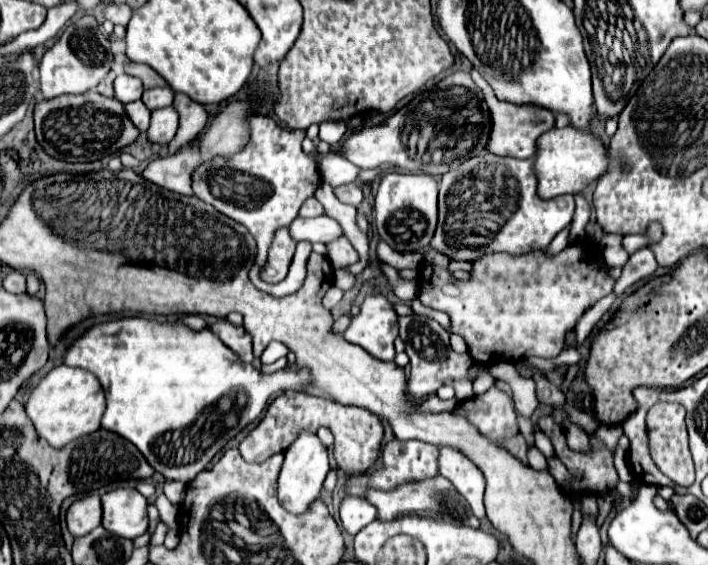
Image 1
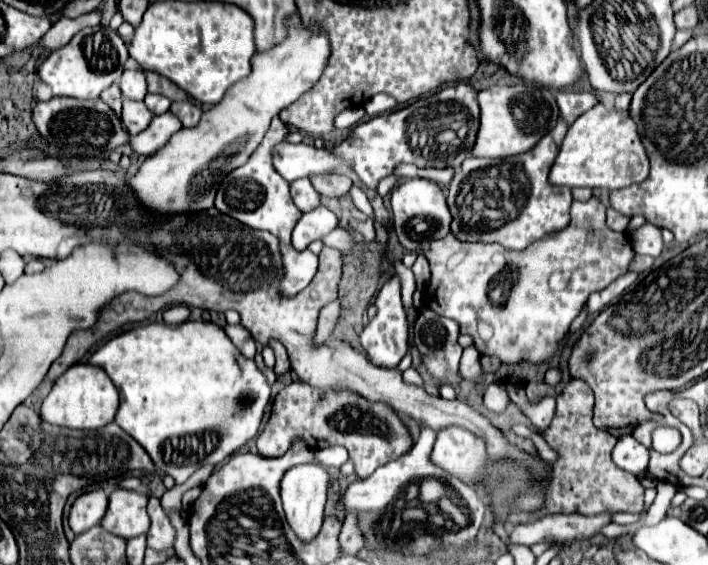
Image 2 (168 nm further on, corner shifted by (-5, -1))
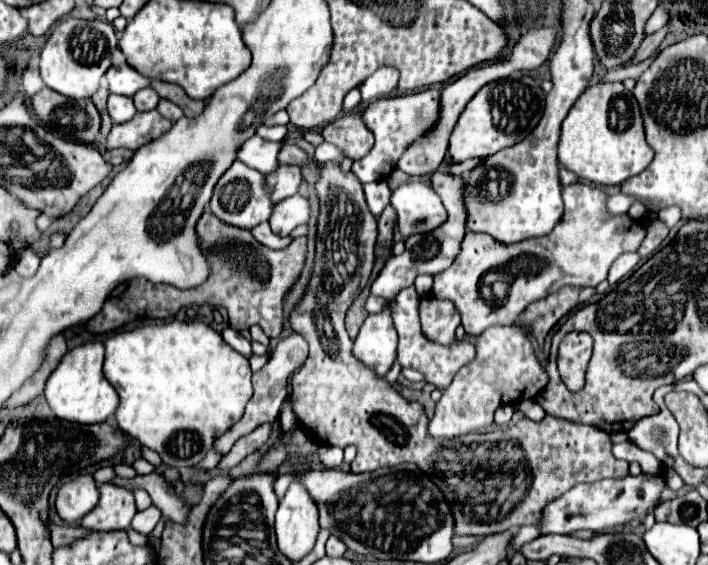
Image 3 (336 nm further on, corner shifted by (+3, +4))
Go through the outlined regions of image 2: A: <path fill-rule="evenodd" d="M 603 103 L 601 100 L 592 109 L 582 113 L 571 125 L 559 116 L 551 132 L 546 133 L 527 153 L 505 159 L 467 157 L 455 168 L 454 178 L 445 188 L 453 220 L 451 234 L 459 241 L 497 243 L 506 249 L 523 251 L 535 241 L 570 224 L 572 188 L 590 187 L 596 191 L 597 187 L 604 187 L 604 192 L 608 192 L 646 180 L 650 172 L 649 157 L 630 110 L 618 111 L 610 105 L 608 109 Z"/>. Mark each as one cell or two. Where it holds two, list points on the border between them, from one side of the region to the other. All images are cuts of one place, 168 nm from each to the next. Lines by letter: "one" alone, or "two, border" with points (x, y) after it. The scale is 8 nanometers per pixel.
A: two, border (569, 125), (552, 161), (548, 179), (552, 184), (563, 185), (570, 189)

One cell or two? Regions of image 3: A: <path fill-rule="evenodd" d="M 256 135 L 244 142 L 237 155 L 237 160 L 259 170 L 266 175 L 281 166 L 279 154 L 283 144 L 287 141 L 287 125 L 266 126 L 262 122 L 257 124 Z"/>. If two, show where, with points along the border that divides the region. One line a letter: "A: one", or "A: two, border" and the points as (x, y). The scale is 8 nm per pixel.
A: two, border (256, 135), (271, 141), (285, 141)

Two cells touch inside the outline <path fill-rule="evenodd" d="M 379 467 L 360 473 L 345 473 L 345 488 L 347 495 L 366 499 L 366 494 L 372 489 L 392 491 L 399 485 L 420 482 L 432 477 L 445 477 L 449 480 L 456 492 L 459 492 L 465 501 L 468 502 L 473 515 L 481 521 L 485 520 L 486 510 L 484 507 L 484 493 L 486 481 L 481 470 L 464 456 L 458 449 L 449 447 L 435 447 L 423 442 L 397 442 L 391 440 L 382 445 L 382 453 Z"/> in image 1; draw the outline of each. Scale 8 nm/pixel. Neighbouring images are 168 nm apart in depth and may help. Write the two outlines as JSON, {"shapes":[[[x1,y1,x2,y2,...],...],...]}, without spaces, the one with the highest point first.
{"shapes":[[[397,439,391,440,391,442,382,445,380,461,380,466,374,467,374,470,360,473,345,473,347,495,366,499,367,492,372,489,392,491,399,485,425,481,440,475,438,447,431,446,431,444,423,444,423,442,397,442]],[[438,447,440,477,449,480,456,492,468,502,473,515,485,520,484,493,486,481,481,470,458,449]]]}

